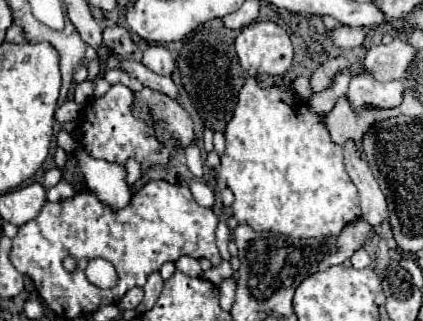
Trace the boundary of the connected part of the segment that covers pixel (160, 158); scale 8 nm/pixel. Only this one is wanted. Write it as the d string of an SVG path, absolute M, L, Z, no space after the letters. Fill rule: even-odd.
M114 84L114 86L110 86L110 90L104 96L92 98L84 108L84 118L80 124L80 128L82 128L80 142L84 144L84 150L92 158L102 158L106 162L118 162L118 164L124 164L128 158L134 158L142 164L142 174L146 174L148 168L152 168L156 164L168 166L172 162L174 154L182 152L184 148L180 146L180 142L176 138L170 138L166 142L158 140L154 128L150 128L146 122L134 118L132 104L134 104L134 92L122 84Z

